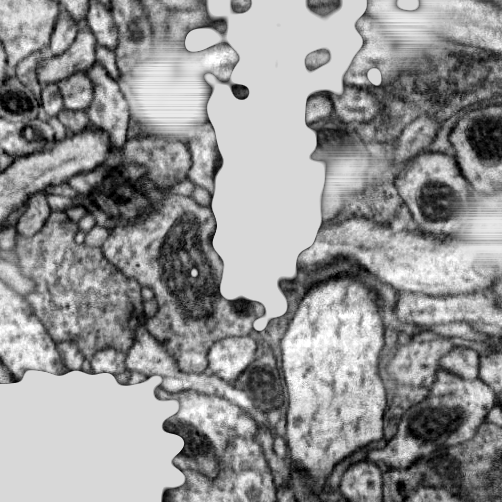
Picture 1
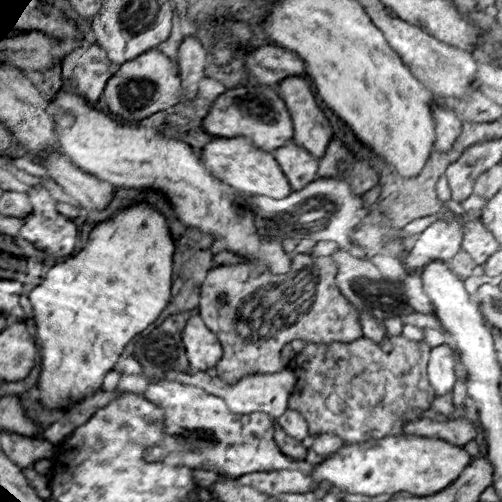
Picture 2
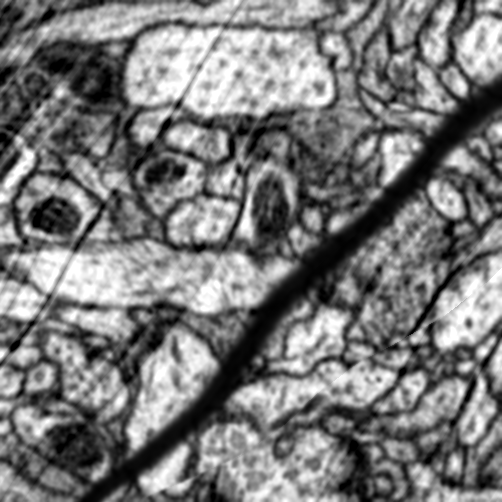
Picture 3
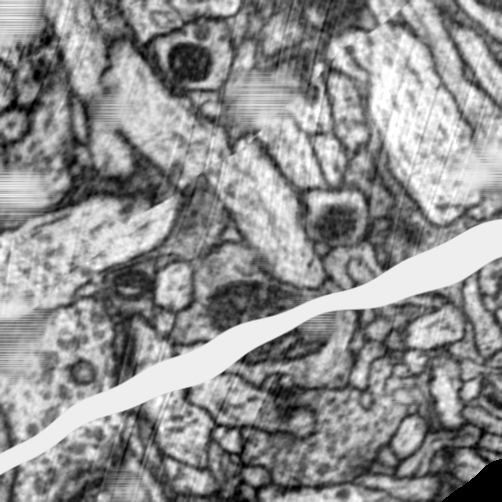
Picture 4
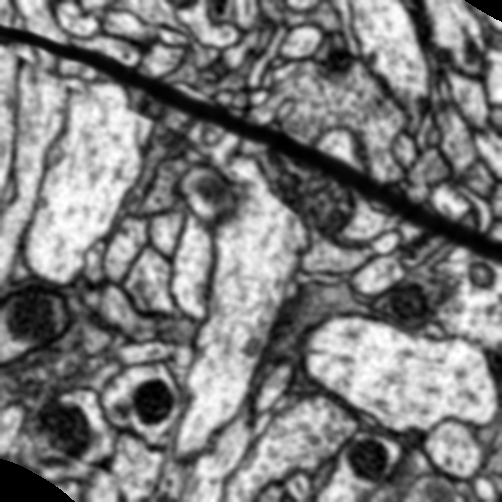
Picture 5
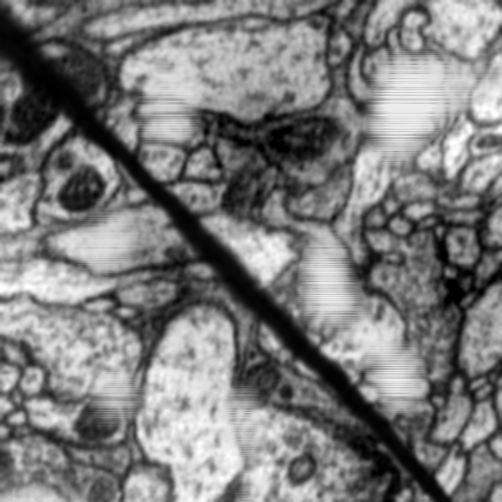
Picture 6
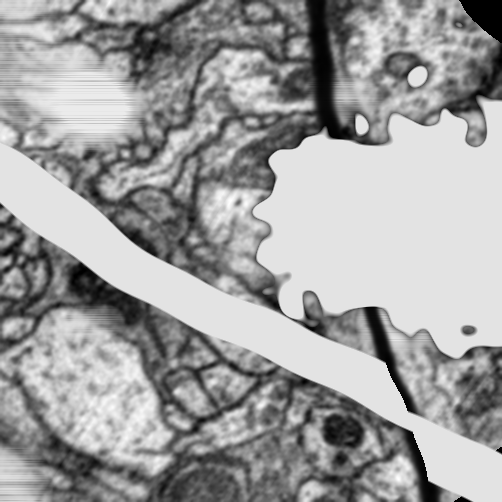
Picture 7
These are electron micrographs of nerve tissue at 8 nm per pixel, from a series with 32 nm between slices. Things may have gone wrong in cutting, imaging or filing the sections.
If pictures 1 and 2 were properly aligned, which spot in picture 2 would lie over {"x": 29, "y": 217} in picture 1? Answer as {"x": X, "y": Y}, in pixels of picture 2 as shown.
{"x": 445, "y": 368}

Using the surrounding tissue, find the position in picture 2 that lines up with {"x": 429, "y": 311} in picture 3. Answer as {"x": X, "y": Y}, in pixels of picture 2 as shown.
{"x": 371, "y": 444}

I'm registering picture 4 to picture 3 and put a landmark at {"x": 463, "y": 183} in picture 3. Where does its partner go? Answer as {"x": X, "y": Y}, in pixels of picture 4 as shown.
{"x": 433, "y": 435}

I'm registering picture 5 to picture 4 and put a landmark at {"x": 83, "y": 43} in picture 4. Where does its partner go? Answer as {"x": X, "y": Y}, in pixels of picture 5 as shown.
{"x": 203, "y": 492}

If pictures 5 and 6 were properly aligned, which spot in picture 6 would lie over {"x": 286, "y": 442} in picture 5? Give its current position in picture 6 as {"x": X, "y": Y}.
{"x": 75, "y": 340}

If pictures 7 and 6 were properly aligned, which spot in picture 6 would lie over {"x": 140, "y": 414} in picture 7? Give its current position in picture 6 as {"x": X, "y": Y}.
{"x": 193, "y": 85}

